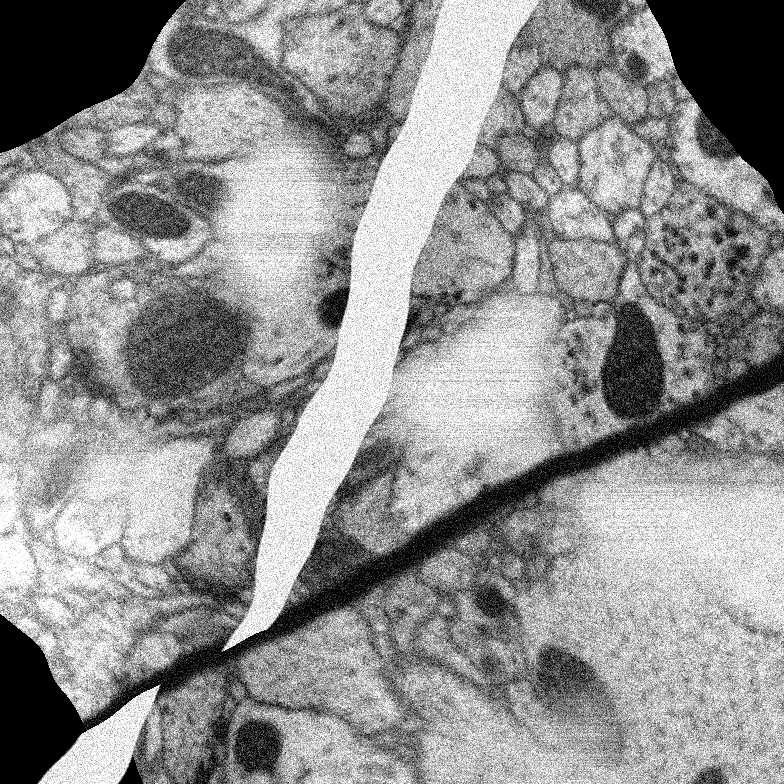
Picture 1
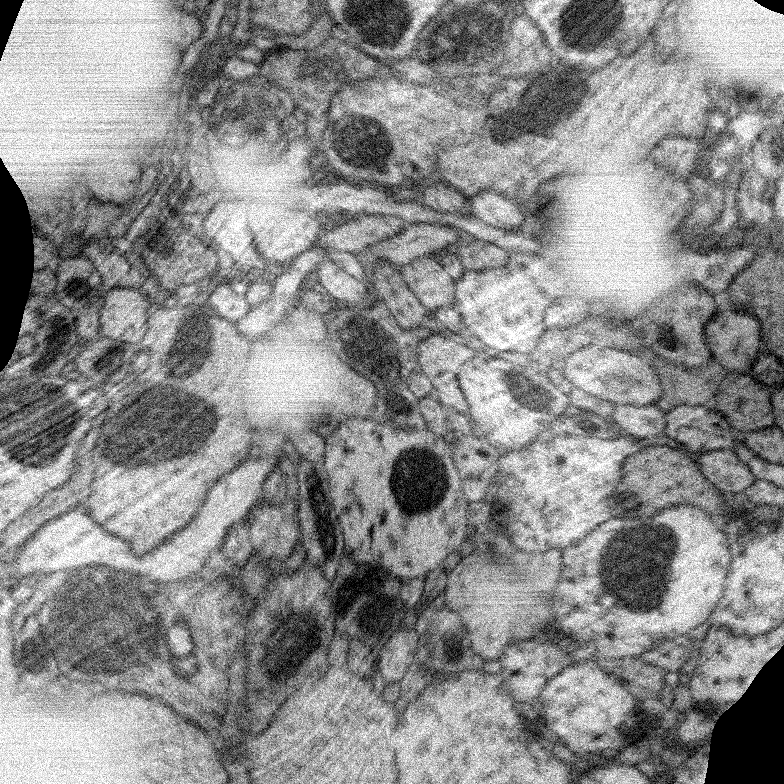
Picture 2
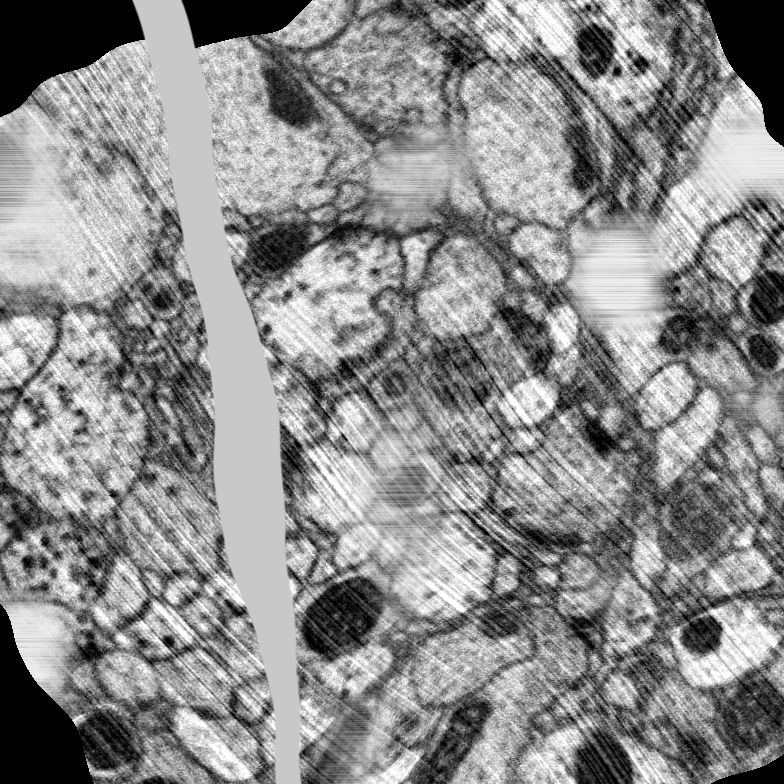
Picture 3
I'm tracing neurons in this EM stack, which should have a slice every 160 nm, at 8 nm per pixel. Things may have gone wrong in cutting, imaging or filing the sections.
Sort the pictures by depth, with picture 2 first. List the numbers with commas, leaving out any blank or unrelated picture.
2, 3, 1

